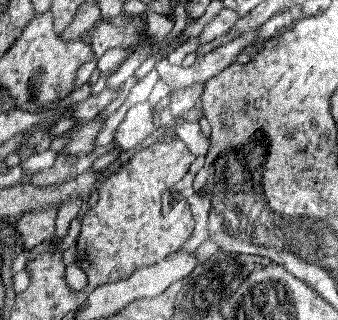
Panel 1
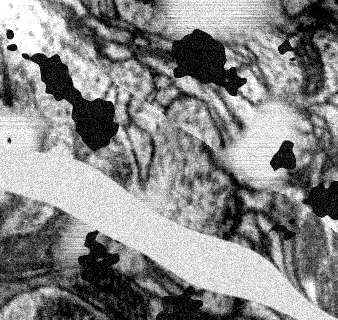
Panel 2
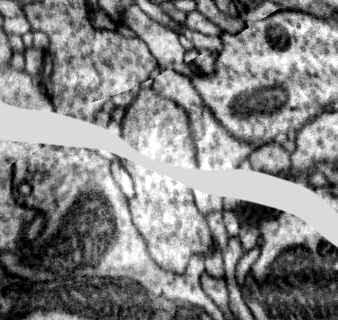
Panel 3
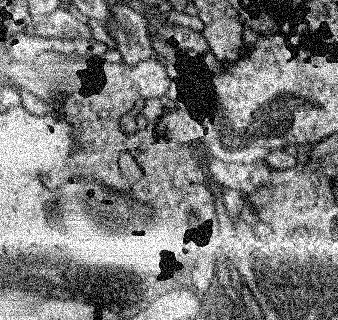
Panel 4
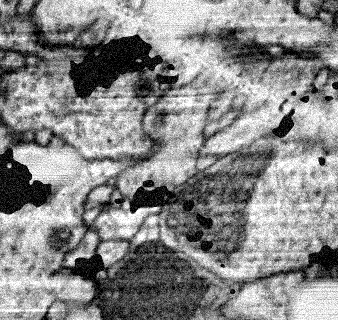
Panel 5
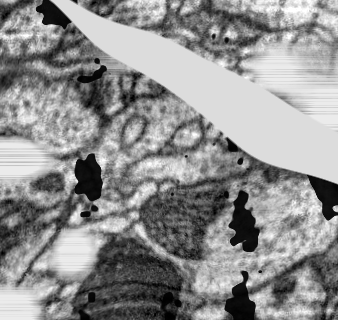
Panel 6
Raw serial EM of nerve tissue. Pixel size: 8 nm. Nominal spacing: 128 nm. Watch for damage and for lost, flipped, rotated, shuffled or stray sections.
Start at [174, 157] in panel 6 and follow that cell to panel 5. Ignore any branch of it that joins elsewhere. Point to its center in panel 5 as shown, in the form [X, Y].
[244, 132]

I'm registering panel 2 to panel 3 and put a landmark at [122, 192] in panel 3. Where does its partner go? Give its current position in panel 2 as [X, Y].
[132, 146]

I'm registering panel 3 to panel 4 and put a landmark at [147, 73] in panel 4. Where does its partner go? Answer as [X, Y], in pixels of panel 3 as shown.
[141, 51]

